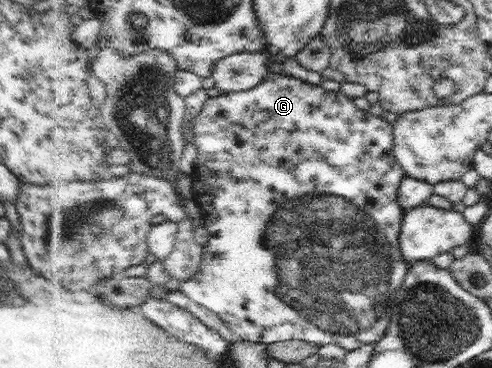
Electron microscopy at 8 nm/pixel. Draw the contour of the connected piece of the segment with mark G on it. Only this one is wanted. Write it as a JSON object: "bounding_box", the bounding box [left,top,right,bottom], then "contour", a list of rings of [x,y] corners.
{"bounding_box":[181,70,412,351],"contour":[[[271,70],[267,79],[256,88],[241,92],[224,93],[209,98],[203,110],[193,120],[196,134],[195,144],[199,158],[193,173],[195,199],[203,215],[205,228],[211,233],[205,246],[203,263],[195,277],[181,282],[188,298],[199,302],[209,312],[216,312],[235,332],[238,340],[249,340],[265,344],[299,339],[321,346],[337,343],[347,351],[361,349],[367,343],[382,341],[394,320],[395,295],[405,284],[412,267],[403,255],[401,238],[406,218],[405,207],[399,200],[403,181],[408,177],[406,168],[395,153],[395,125],[387,116],[376,116],[368,110],[361,110],[355,100],[344,91],[327,92],[319,84],[305,82],[281,72]]]}

